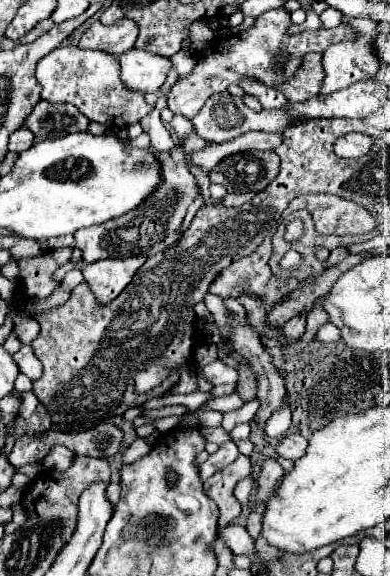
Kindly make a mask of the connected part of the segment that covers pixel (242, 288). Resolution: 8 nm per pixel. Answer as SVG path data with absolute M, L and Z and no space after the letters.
M284 219L276 221L273 228L269 231L264 241L258 245L258 249L248 255L248 257L242 257L240 261L234 261L234 265L226 267L210 285L210 293L218 295L218 297L238 297L242 293L256 293L260 295L268 305L276 305L280 303L282 299L286 299L296 287L299 286L299 281L296 278L290 277L287 279L277 278L271 271L270 265L268 265L268 259L272 255L272 237L276 232L276 227L283 222Z

